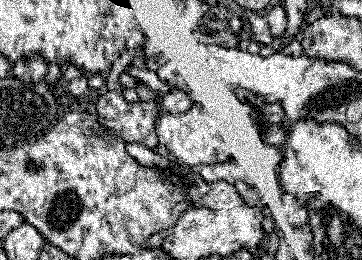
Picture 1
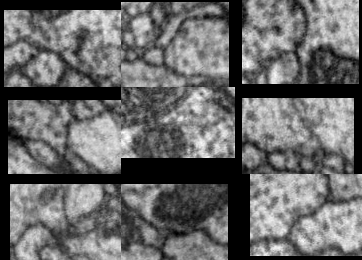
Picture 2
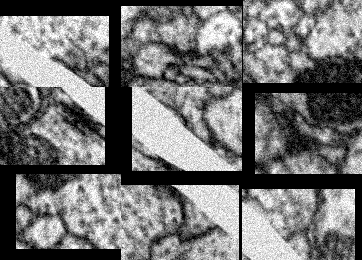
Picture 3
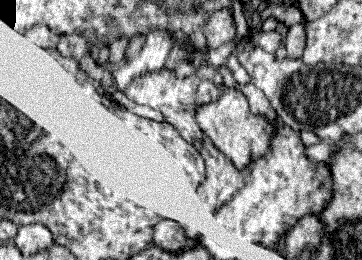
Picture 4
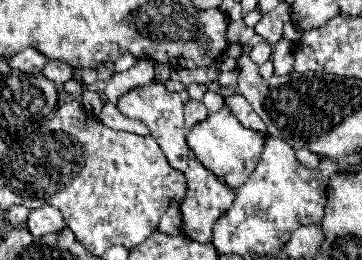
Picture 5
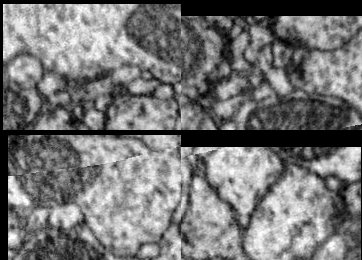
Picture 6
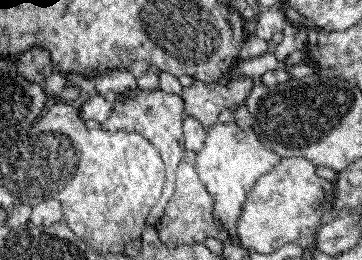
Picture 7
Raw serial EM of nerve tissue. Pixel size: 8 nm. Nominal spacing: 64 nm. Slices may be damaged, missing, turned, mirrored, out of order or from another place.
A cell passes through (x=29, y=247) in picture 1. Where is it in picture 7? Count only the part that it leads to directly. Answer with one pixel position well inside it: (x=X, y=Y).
(x=48, y=212)

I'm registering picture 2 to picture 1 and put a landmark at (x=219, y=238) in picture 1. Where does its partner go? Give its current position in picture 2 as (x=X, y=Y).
(x=340, y=235)

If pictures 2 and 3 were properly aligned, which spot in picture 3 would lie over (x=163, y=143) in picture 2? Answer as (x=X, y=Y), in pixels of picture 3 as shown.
(x=28, y=156)

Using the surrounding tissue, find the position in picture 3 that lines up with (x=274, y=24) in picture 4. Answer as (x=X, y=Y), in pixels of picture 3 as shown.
(x=276, y=22)

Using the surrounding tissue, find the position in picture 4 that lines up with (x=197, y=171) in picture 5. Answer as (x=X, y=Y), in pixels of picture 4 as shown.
(x=209, y=154)

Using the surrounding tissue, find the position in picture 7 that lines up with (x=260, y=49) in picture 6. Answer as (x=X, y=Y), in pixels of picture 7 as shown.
(x=272, y=31)

